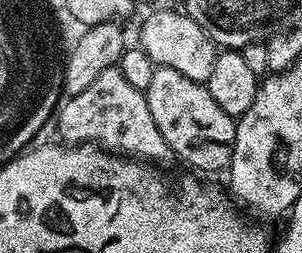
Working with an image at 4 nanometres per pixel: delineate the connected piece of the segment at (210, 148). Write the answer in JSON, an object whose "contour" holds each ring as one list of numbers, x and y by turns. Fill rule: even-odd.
{"contour":[[158,67,144,92,148,111,152,111,156,128,164,135,164,143,168,143,175,158,199,169,194,170,199,174,218,173,221,169,223,172,229,166,236,121,217,105,203,82,193,82,180,71]]}

